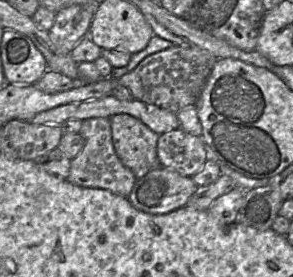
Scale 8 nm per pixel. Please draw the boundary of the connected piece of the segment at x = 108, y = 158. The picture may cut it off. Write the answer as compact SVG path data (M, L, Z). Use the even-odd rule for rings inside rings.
M98 117L84 120L79 133L84 138L85 145L82 151L71 160L70 174L66 180L74 185L105 189L116 195L128 197L136 182L136 177L115 152L110 118Z

